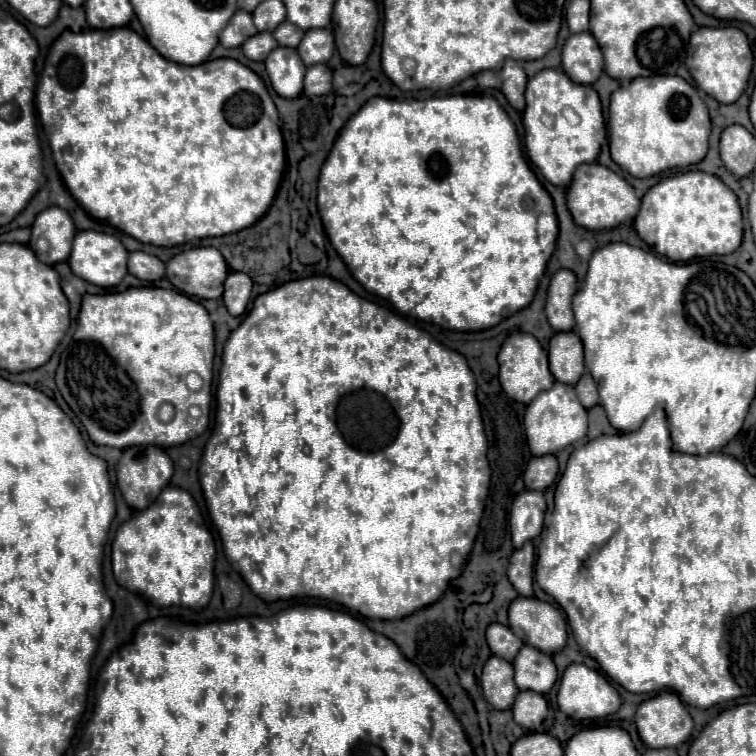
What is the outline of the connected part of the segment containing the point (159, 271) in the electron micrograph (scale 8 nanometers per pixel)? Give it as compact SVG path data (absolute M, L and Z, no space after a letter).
M130 252L128 272L144 282L154 282L154 280L160 280L164 276L164 262L154 254Z

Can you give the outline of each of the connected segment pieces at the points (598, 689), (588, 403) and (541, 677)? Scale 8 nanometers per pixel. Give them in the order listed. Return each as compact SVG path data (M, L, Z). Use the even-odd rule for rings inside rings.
M570 664L558 686L560 710L576 720L602 718L620 708L622 700L612 684L584 664Z
M586 372L574 388L576 388L578 398L580 398L584 408L592 408L592 406L598 404L598 390L596 390L596 384L594 384L590 372Z
M524 644L518 652L518 656L514 658L514 682L518 684L518 688L530 688L534 692L542 692L546 694L556 678L558 678L558 670L556 664L552 662L552 658L538 650L538 648L530 648L528 644Z

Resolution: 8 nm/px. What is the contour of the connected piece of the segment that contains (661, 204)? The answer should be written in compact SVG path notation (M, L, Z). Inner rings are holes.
M690 170L660 180L642 196L634 228L658 254L674 262L688 262L692 258L734 252L742 242L742 212L736 194L720 178Z

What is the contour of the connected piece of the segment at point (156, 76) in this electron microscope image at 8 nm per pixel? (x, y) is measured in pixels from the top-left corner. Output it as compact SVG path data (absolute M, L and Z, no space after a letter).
M88 28L80 32L64 30L54 44L50 46L50 52L44 62L44 74L40 78L40 86L36 90L36 108L40 122L44 126L44 132L48 134L56 168L68 186L70 194L82 204L82 208L98 218L108 220L112 226L120 228L122 232L130 234L132 238L140 242L152 242L158 246L174 246L184 244L194 238L212 238L212 236L224 236L242 228L252 226L275 200L278 189L283 180L282 170L286 162L284 142L281 134L280 120L276 106L266 90L266 84L262 82L256 72L252 72L248 66L244 66L238 60L232 58L218 58L208 60L204 64L196 66L182 66L166 60L160 56L154 48L150 48L148 40L136 34L130 28Z

